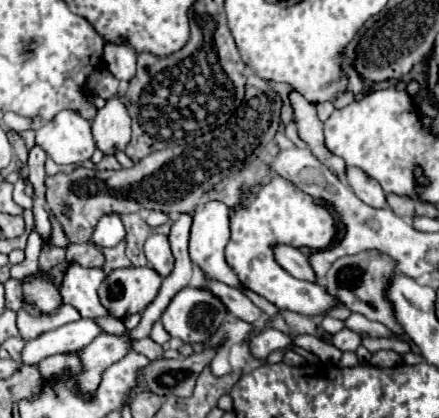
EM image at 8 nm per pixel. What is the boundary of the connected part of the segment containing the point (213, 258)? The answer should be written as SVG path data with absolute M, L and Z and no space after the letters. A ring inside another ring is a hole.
M208 201L200 211L194 211L194 213L192 213L194 223L192 223L192 229L190 229L190 259L192 259L194 265L198 265L198 267L202 269L204 277L216 279L216 281L222 281L222 283L226 283L226 285L230 285L230 287L240 289L240 291L242 291L254 305L258 305L264 313L276 315L280 309L274 307L272 303L268 303L268 301L266 301L264 297L260 297L258 293L246 289L246 287L238 281L238 275L234 273L234 269L230 269L230 265L228 265L226 257L224 257L224 249L226 249L226 245L228 245L228 241L230 241L230 219L228 219L228 215L230 215L228 207L226 207L224 203L220 203L220 201Z

